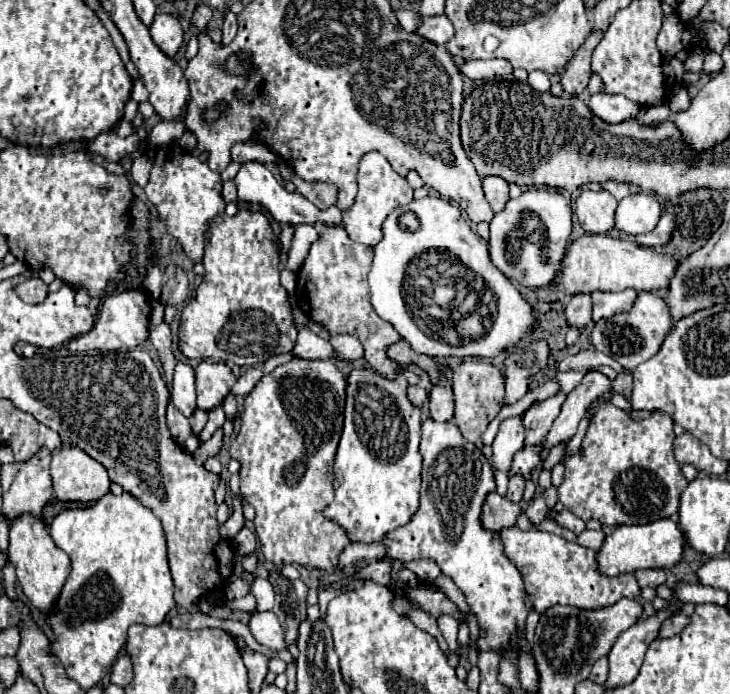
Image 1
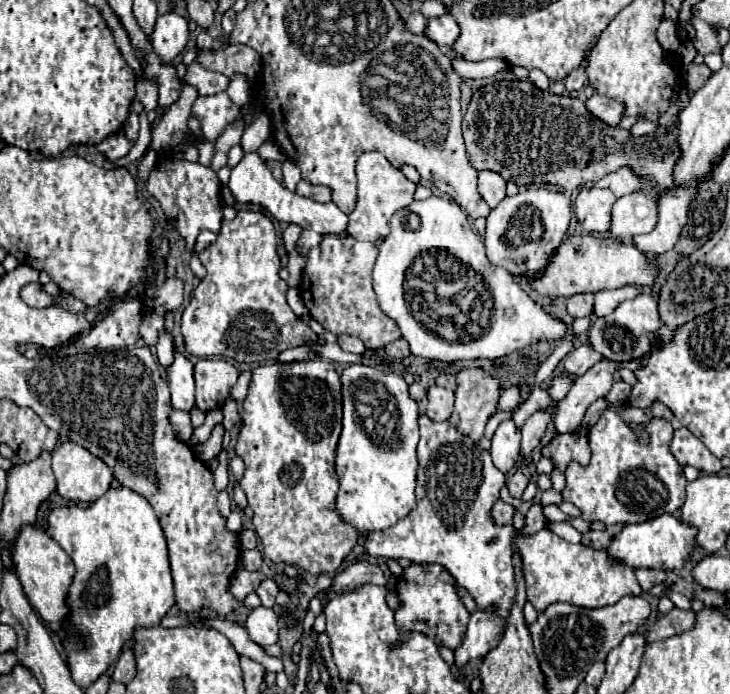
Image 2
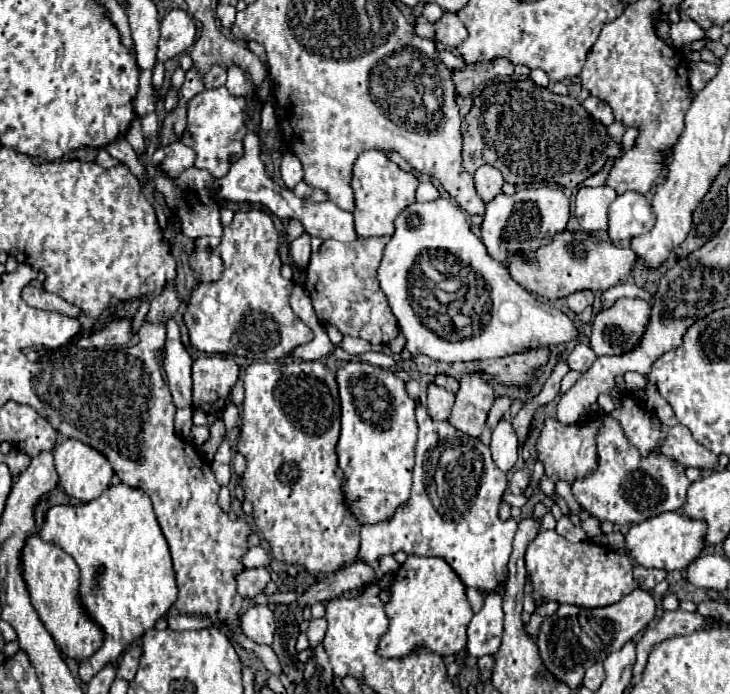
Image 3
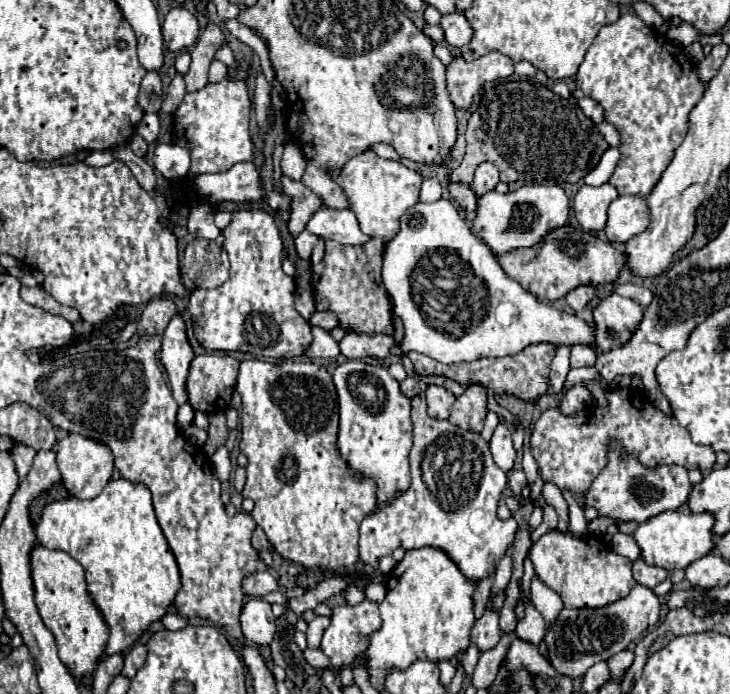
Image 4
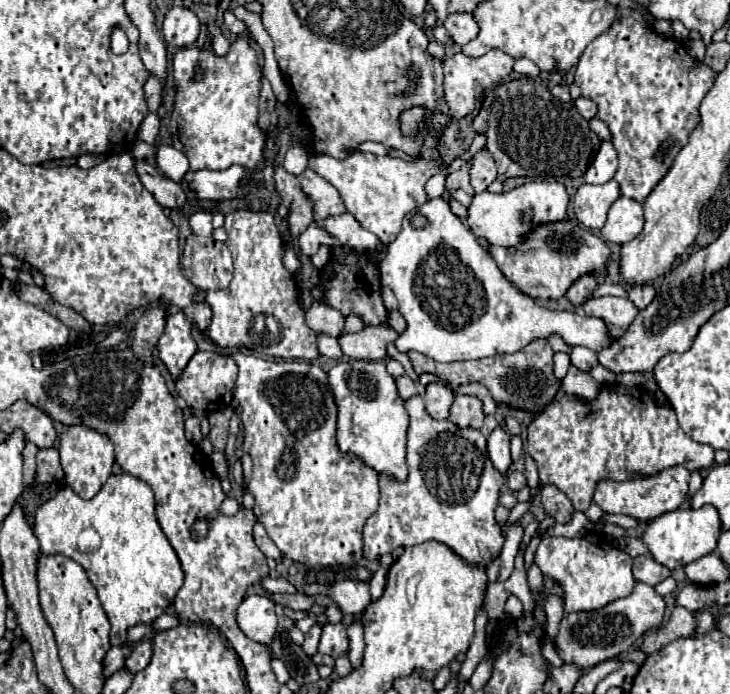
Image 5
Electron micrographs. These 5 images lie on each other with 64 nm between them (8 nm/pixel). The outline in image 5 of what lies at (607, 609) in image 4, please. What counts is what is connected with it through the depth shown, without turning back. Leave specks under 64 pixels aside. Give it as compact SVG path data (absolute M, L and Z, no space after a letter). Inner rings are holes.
M636 582L630 596L614 600L612 604L592 610L592 612L572 612L564 614L558 634L554 638L554 646L558 648L558 656L564 664L576 664L580 670L588 670L604 660L616 658L626 652L646 630L658 628L664 618L664 600L654 592L652 586L644 582Z

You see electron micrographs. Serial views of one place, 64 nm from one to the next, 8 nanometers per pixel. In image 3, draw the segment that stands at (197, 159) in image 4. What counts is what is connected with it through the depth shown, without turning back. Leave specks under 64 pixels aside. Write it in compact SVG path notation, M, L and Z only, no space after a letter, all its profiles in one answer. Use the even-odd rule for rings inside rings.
M226 88L204 90L194 100L188 102L188 128L182 136L182 142L196 150L196 168L204 168L212 172L214 178L224 178L228 174L228 156L236 154L242 156L242 138L246 134L246 100L244 98L230 98Z

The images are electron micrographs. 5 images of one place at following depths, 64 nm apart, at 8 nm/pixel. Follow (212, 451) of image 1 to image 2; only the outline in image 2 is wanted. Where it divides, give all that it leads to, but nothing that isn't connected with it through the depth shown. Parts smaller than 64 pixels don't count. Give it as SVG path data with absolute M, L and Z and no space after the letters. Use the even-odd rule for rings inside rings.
M218 424L214 430L212 430L212 436L204 442L204 444L198 444L194 448L196 456L202 460L202 462L208 462L212 458L216 458L222 450L222 436L224 436L224 426Z

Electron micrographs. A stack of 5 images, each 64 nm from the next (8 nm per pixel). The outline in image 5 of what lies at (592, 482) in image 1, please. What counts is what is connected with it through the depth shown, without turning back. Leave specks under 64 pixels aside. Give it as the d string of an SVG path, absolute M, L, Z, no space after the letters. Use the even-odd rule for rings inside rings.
M674 466L674 468L666 468L654 476L642 476L642 478L630 478L624 482L616 482L616 480L600 480L596 484L592 502L598 504L606 514L624 514L624 516L632 516L636 520L654 520L660 514L678 510L680 504L686 500L688 496L688 480L690 480L690 472L684 466Z

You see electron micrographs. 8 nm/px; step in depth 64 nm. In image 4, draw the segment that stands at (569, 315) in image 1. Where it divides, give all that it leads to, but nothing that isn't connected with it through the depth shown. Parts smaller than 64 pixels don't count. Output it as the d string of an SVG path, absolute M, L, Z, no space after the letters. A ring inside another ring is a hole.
M580 286L566 296L566 302L574 312L580 312L590 304L590 300L594 298L594 292L596 292L596 288L592 288L592 286Z

